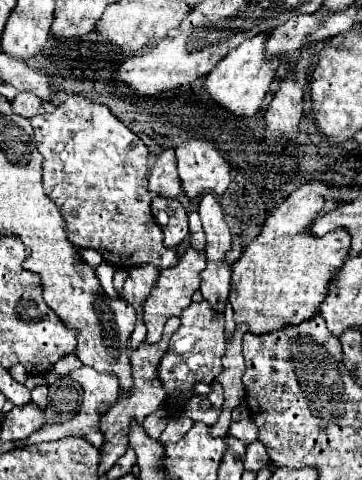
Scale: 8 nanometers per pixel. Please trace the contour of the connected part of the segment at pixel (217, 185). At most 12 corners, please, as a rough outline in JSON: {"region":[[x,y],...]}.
{"region":[[206,139],[176,147],[190,199],[222,195],[230,165]]}

